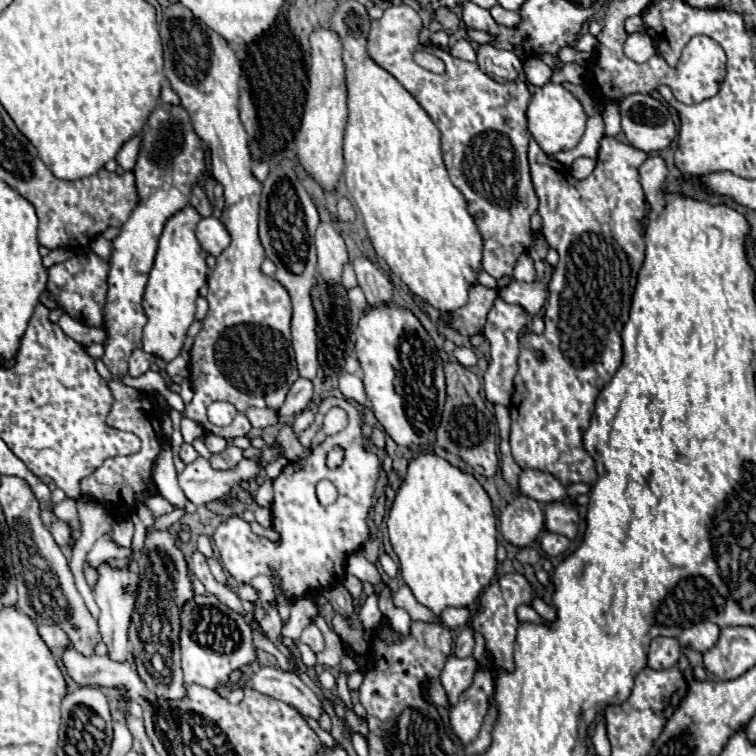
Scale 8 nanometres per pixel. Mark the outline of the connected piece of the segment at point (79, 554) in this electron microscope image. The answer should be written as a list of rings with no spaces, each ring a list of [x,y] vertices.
[[[78,500],[78,518],[80,518],[80,524],[82,524],[82,534],[76,542],[76,548],[72,550],[72,560],[70,560],[70,570],[74,574],[74,580],[76,580],[76,588],[78,592],[82,594],[90,614],[94,618],[98,618],[100,610],[94,602],[94,594],[90,590],[90,586],[86,584],[84,580],[84,572],[82,572],[82,566],[84,566],[84,558],[86,554],[92,550],[94,542],[106,534],[106,530],[110,528],[112,524],[112,512],[108,512],[108,508],[104,508],[104,504],[100,502],[80,502]]]

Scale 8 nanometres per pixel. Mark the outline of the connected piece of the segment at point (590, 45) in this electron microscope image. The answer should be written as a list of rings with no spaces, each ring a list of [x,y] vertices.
[[[590,34],[580,36],[575,44],[575,48],[584,52],[592,52],[596,49],[598,42],[596,38]]]

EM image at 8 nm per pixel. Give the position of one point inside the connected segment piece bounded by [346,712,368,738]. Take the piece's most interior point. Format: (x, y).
(357, 725)

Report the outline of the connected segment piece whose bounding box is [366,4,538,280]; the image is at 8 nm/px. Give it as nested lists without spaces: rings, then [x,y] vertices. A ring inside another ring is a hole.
[[[406,4],[390,6],[380,20],[372,20],[366,40],[366,54],[386,72],[390,72],[426,110],[442,132],[442,154],[452,184],[468,200],[468,210],[484,238],[482,268],[496,280],[510,276],[522,252],[532,244],[530,216],[538,208],[536,190],[532,188],[528,166],[528,120],[526,108],[530,92],[526,82],[508,84],[494,82],[478,64],[450,56],[448,50],[422,46],[418,35],[423,22],[416,10]],[[416,50],[436,54],[444,66],[444,74],[432,74],[418,66],[412,58]]]

